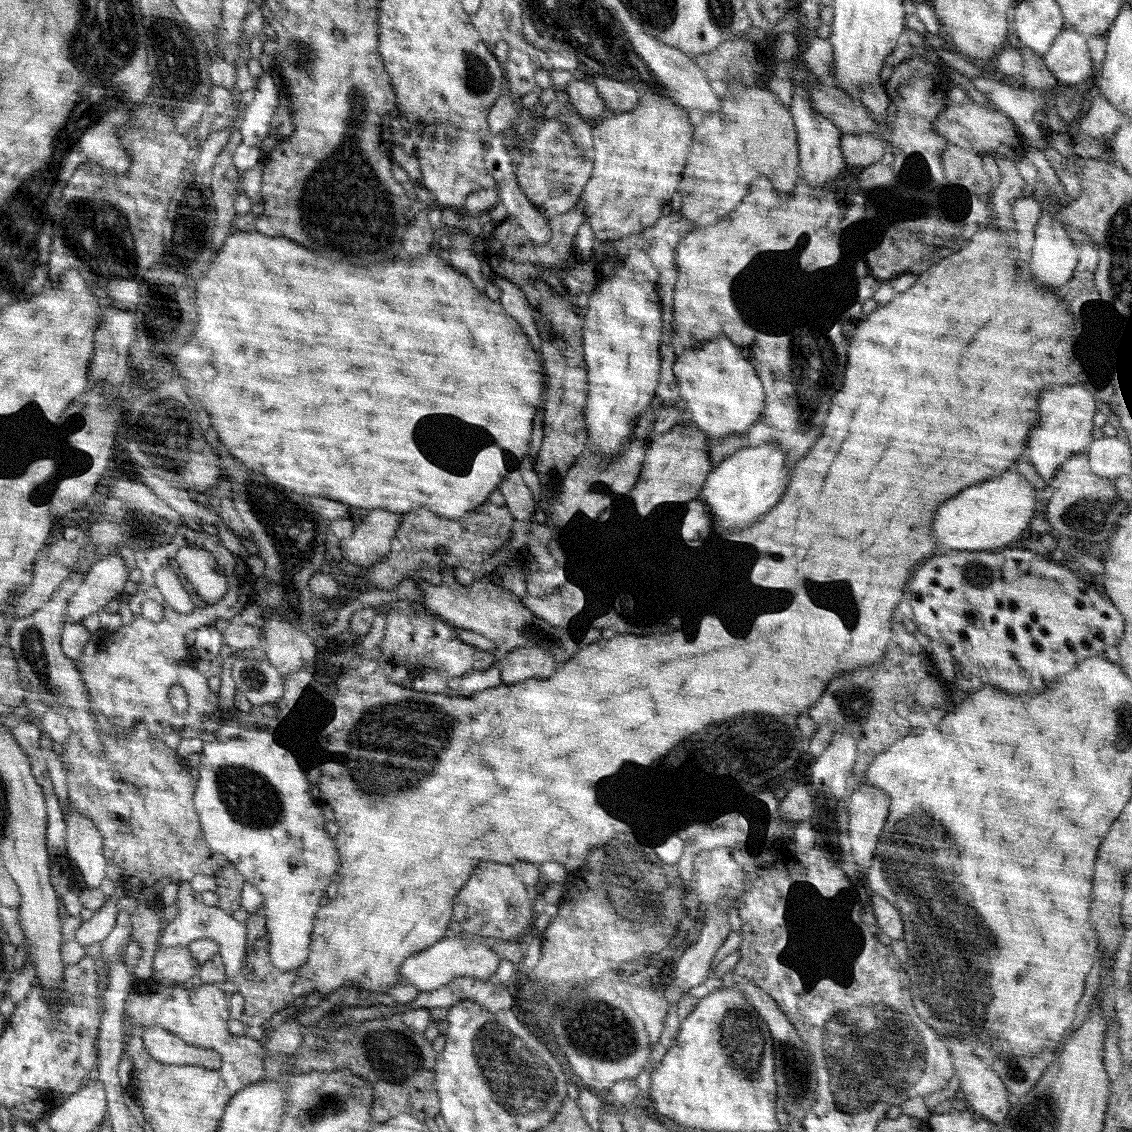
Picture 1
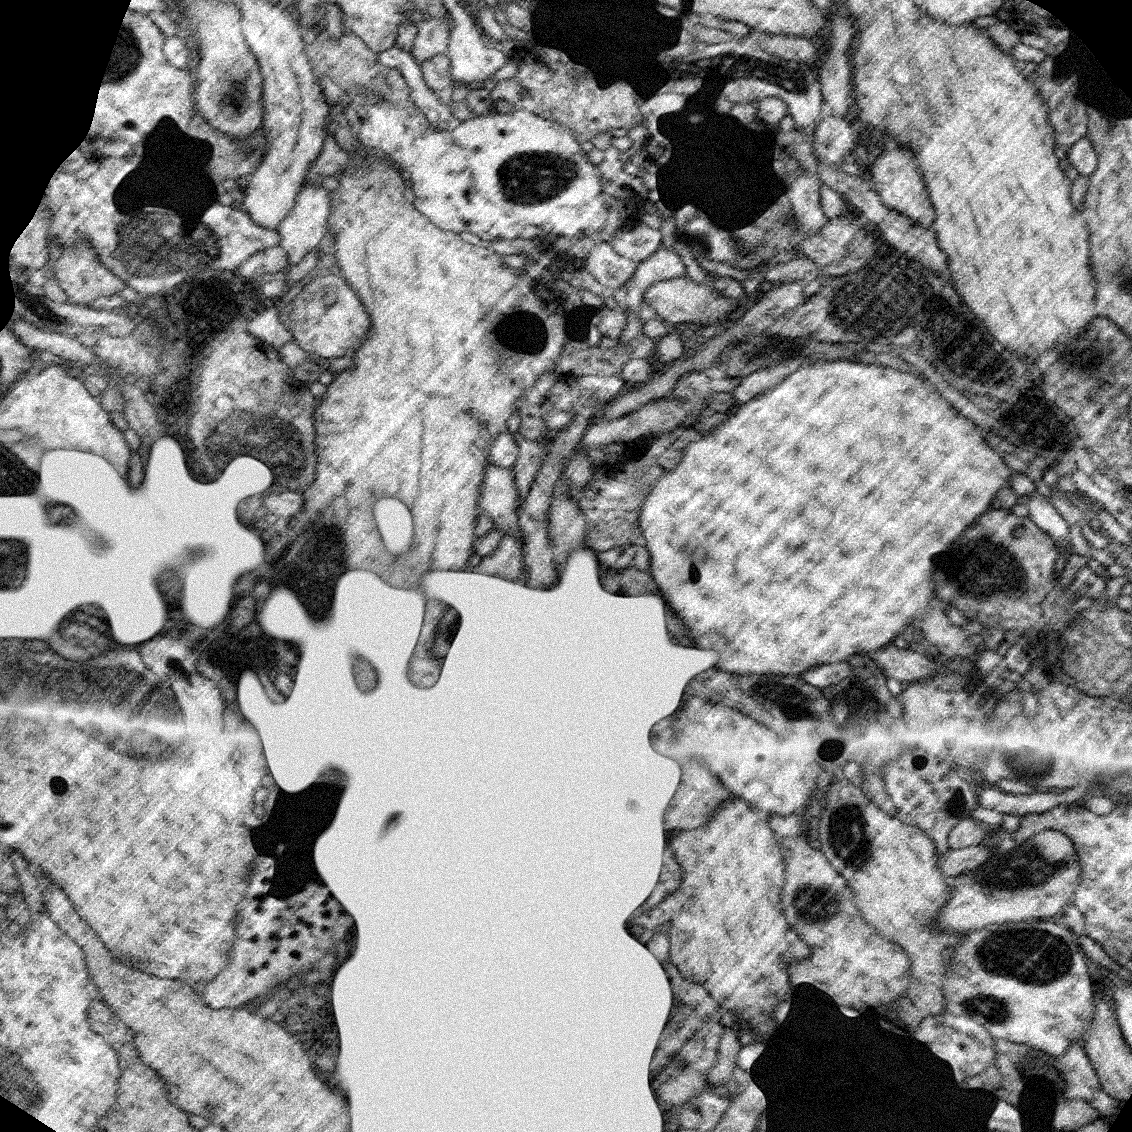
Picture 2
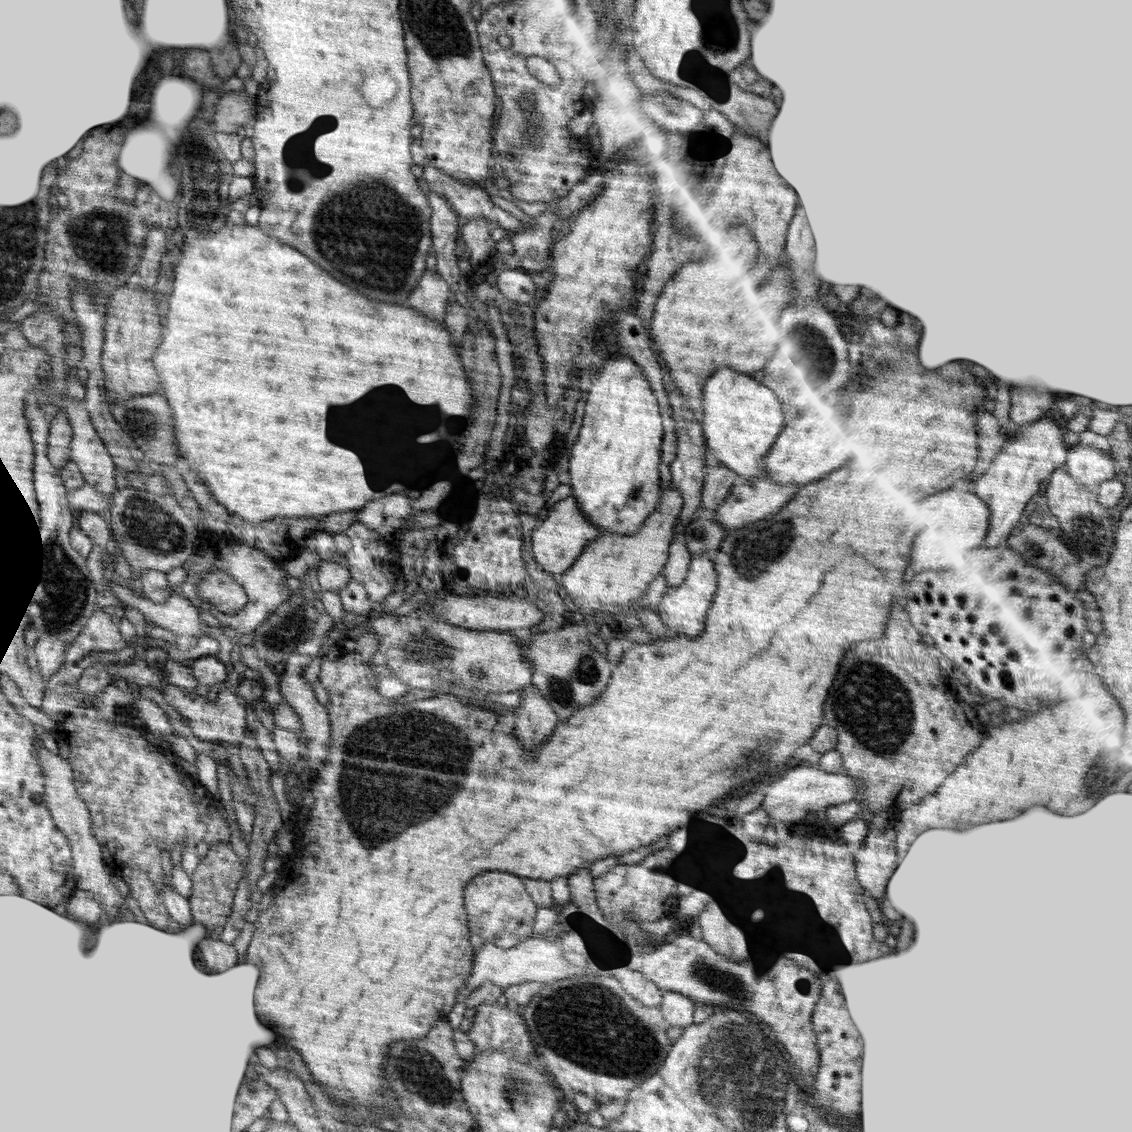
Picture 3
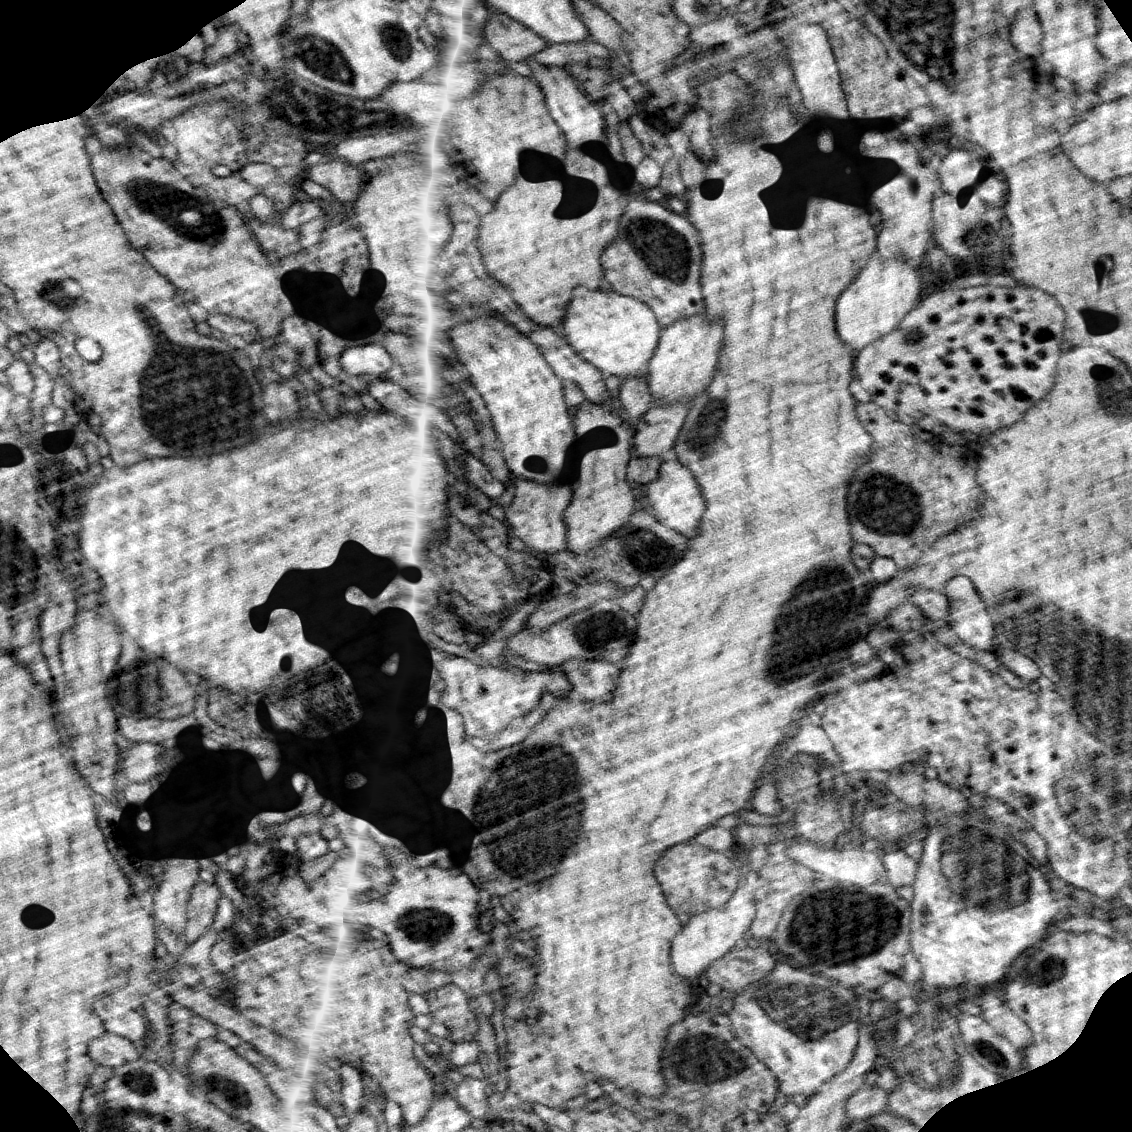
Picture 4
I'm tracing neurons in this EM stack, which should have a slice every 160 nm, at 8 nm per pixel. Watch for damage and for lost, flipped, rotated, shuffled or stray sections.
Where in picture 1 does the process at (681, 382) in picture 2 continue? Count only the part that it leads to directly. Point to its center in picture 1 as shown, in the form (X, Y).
(370, 545)

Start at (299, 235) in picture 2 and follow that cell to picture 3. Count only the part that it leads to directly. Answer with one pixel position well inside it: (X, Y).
(539, 959)

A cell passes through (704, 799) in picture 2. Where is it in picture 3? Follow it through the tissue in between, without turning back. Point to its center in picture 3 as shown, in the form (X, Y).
(740, 421)

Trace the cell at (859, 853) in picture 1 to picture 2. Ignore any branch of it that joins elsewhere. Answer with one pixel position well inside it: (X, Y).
(201, 701)

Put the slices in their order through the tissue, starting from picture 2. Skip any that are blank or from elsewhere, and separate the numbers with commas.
2, 1, 4, 3

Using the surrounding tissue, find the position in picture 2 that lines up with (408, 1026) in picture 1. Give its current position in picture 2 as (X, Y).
(260, 183)

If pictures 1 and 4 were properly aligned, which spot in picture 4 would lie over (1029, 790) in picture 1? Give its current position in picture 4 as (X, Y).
(1077, 487)

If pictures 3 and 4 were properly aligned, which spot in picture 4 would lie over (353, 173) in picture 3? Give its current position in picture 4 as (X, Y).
(160, 362)

